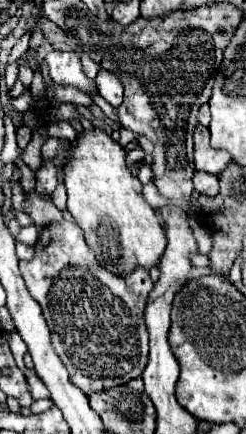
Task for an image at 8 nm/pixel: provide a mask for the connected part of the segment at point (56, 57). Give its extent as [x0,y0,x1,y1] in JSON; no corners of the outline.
[45,51,97,95]

